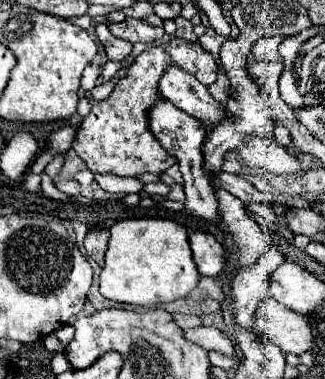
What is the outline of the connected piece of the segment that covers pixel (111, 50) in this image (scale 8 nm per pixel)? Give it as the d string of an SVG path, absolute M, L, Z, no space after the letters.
M100 23L94 27L94 35L98 37L98 41L104 45L104 51L106 51L106 57L108 59L114 59L114 61L122 61L124 57L130 55L132 51L132 43L124 41L124 39L116 39L108 25L106 23Z

